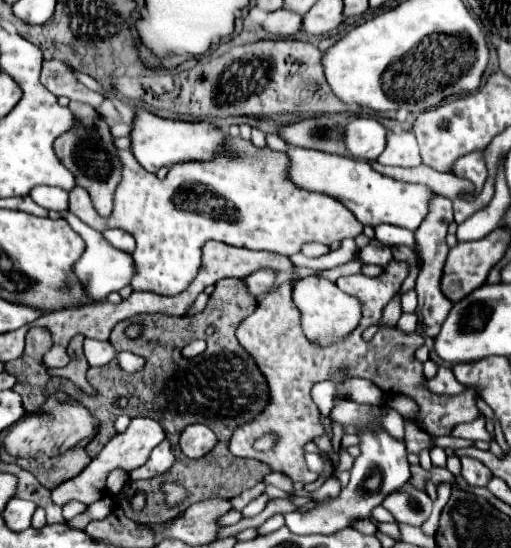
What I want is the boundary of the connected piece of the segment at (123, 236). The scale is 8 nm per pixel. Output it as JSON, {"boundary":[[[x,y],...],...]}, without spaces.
{"boundary":[[[104,230],[104,238],[124,252],[134,252],[134,238],[126,230]]]}

